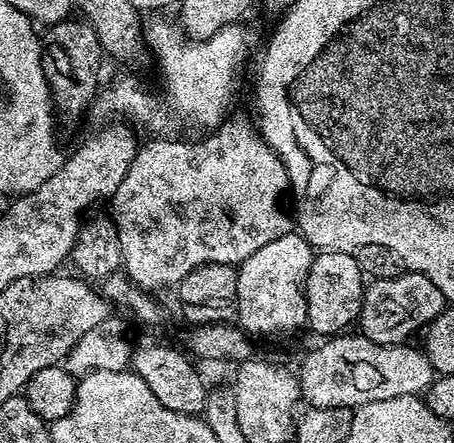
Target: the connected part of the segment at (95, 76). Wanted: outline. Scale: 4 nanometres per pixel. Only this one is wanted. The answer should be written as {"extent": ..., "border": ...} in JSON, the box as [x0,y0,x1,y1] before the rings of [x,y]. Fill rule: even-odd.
{"extent":[41,20,103,118],"border":[[[66,20],[48,27],[43,34],[41,67],[45,70],[45,83],[53,91],[55,110],[58,115],[66,114],[77,118],[93,102],[97,94],[97,81],[101,78],[103,51],[99,36],[84,20]]]}

